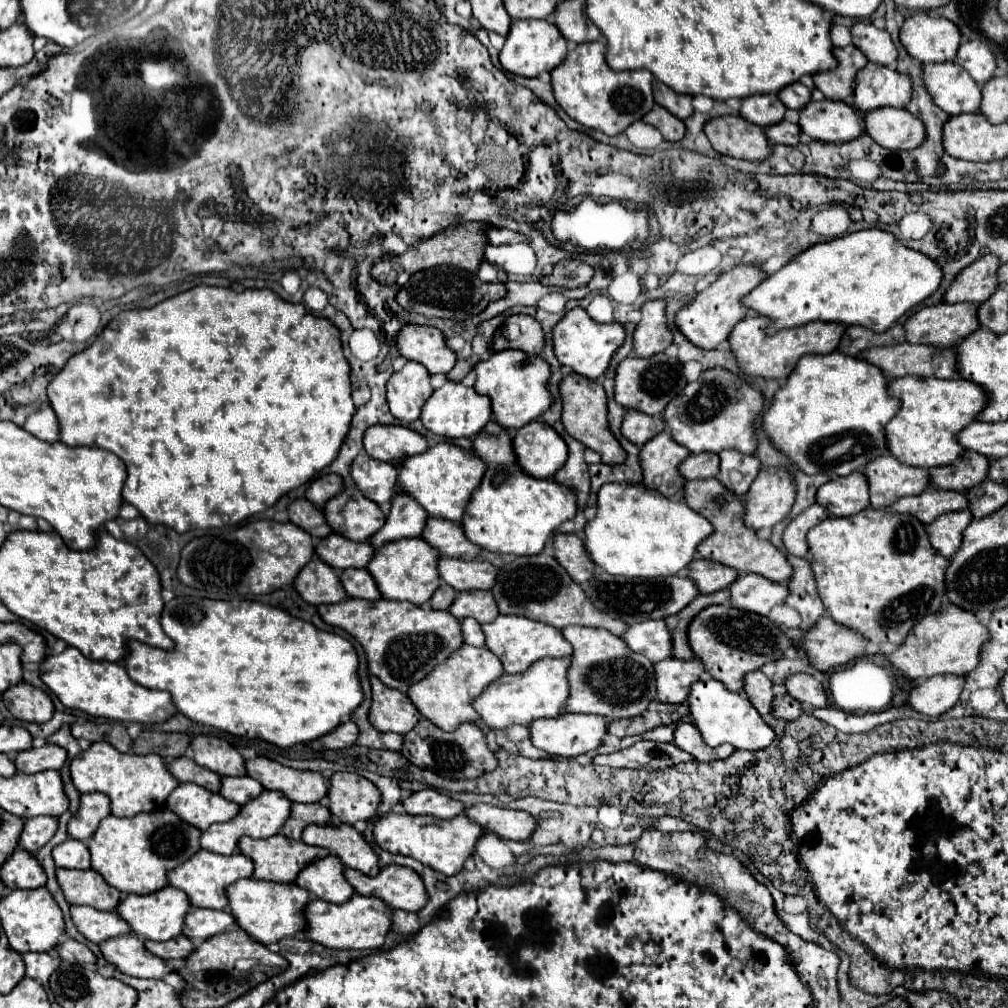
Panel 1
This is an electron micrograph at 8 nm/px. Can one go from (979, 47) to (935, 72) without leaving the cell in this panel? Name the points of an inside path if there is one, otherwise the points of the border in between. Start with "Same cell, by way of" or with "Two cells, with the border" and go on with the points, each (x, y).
Two cells, with the border (954, 61), (957, 65), (960, 65), (973, 78), (973, 81), (975, 81), (977, 85), (980, 86)

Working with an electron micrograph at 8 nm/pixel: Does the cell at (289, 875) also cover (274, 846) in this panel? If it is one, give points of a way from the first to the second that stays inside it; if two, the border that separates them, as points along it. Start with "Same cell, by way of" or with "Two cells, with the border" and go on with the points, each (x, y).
Same cell, by way of (279, 863), (271, 859)

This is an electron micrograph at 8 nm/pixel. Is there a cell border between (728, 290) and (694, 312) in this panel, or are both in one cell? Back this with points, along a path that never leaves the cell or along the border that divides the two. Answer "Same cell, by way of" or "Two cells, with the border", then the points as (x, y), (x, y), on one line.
Same cell, by way of (711, 302)

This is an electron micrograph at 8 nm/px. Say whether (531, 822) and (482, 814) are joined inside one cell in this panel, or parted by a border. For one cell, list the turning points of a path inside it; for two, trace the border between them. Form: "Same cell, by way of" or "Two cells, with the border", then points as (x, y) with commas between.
Same cell, by way of (506, 818)

